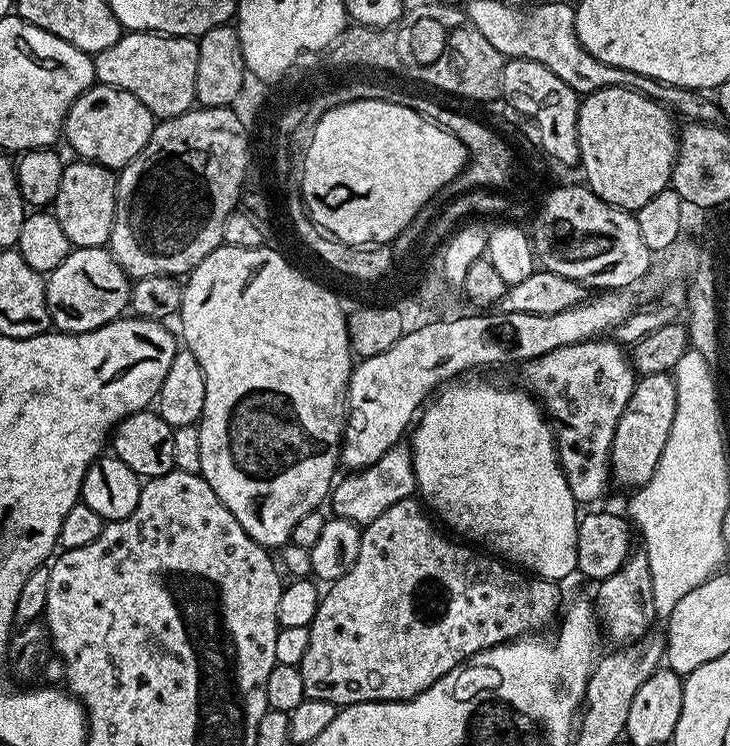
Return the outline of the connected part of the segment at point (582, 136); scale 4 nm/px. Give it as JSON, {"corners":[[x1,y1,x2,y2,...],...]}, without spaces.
{"corners":[[607,88,587,93,580,101,578,114,579,167,584,168,583,179,587,187,598,194,598,198,616,208,635,210,646,206,654,194,669,187,672,178,678,143,678,128,677,125,672,125,672,120,674,121,673,113,664,105,629,88]]}

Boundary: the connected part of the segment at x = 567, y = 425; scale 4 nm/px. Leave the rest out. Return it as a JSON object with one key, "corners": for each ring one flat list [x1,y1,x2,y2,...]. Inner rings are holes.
{"corners":[[612,338,567,344,558,350,550,350,545,356,526,360,522,365,525,382,532,384,531,395,542,401,543,411,555,421,556,455,560,457,560,468,566,474,570,494,574,494,580,506,595,505,592,503,608,492,608,480,610,484,613,475,614,434,638,379,625,349,623,352,608,339]]}

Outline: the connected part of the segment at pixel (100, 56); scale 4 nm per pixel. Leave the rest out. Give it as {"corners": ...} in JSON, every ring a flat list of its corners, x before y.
{"corners":[[125,31,114,46,106,46,106,50,95,53,94,70,99,83,134,94,134,98,160,120,191,112,196,104,198,43,187,36]]}

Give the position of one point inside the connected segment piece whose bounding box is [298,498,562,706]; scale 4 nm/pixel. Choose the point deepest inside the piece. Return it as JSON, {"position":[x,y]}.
{"position":[414,606]}

